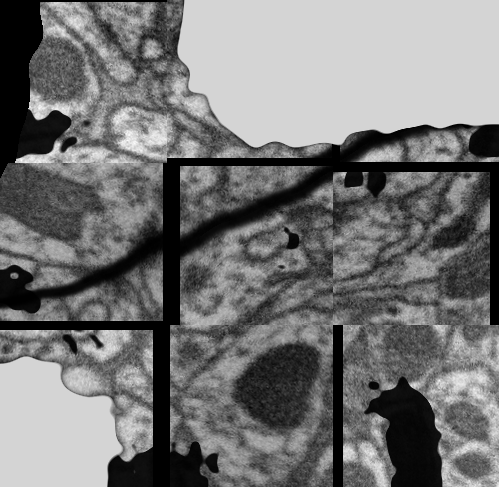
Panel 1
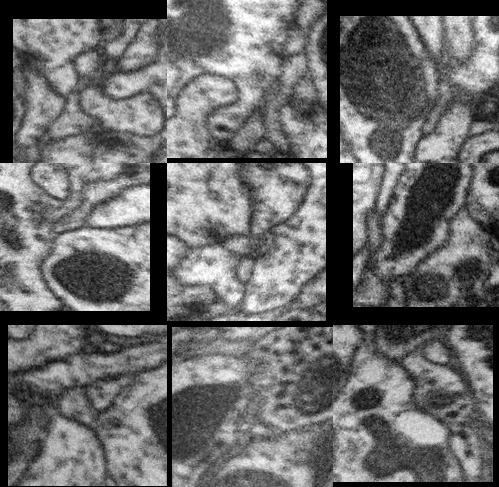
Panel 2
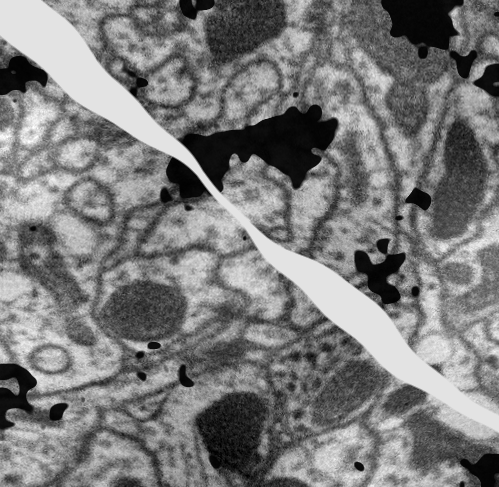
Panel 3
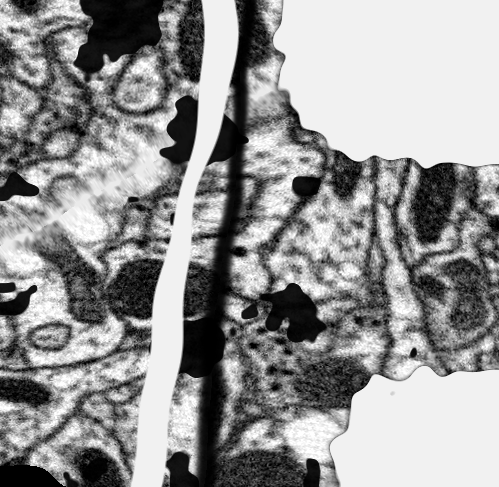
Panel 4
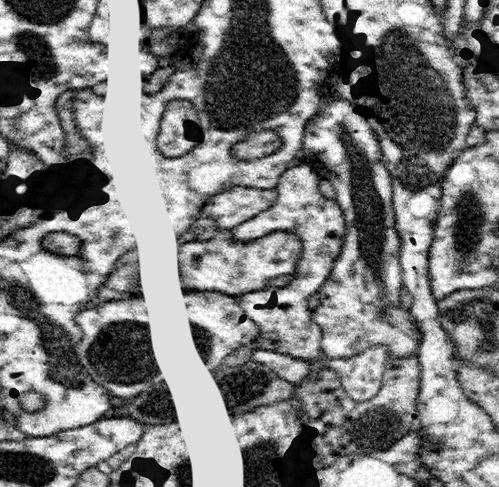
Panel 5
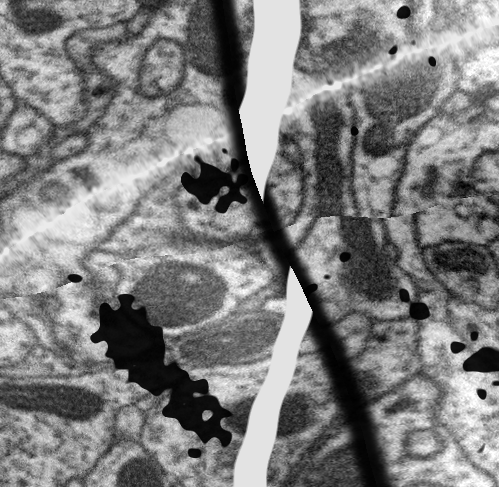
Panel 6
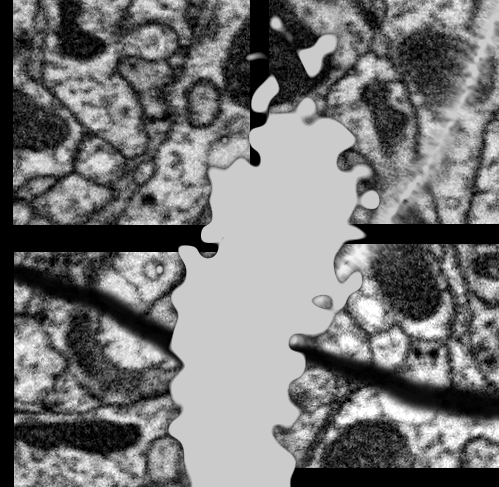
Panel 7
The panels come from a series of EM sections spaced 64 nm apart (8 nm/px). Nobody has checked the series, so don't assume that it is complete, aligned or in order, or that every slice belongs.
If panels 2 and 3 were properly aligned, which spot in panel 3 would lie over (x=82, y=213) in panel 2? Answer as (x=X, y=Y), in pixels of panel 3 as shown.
(x=127, y=242)

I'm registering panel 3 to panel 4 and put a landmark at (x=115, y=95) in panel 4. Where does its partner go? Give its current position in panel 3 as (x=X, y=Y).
(x=154, y=86)

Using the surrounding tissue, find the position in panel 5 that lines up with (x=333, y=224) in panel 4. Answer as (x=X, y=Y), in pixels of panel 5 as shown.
(x=365, y=279)

